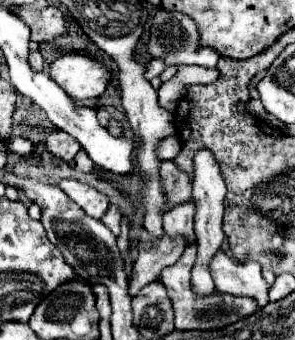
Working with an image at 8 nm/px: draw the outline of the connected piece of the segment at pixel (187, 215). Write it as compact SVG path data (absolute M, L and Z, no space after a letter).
M192 200L184 204L176 204L164 214L164 232L170 236L186 236L188 242L194 242L194 212L196 206Z

